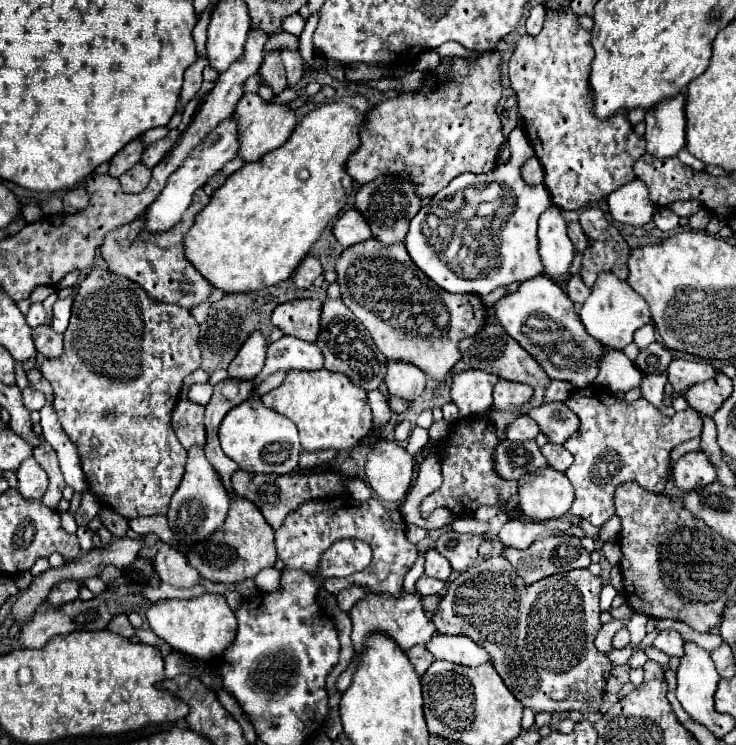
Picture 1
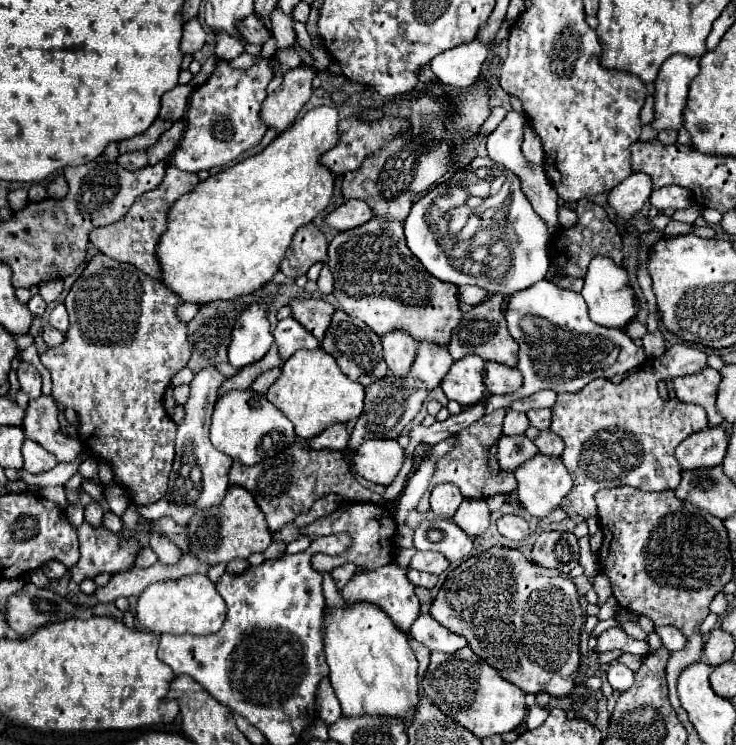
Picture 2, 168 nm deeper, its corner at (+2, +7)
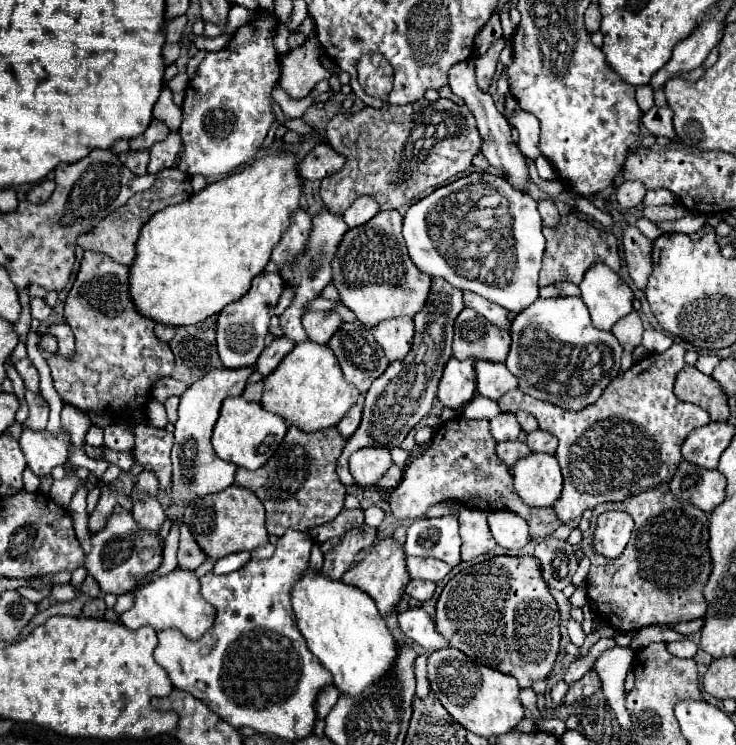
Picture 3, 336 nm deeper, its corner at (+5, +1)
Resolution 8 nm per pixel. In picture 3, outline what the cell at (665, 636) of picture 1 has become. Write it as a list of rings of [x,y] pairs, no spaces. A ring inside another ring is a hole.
[[[681,640],[681,642],[669,642],[667,650],[677,656],[677,658],[693,658],[697,652],[697,644],[691,640]]]

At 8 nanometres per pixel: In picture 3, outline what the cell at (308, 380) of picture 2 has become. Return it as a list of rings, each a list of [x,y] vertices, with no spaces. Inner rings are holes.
[[[305,340],[295,344],[277,370],[265,378],[261,406],[281,416],[289,426],[295,426],[303,432],[317,432],[335,426],[347,414],[347,410],[357,404],[357,400],[359,390],[355,390],[355,386],[343,378],[331,348]]]

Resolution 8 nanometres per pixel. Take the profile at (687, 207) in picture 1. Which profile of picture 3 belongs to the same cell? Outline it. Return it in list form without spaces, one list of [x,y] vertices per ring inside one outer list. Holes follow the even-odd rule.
[[[649,190],[645,194],[645,200],[643,200],[645,206],[673,206],[675,204],[675,196],[669,192],[669,190]]]

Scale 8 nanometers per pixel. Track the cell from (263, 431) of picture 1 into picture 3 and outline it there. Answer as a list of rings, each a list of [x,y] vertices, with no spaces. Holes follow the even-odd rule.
[[[237,396],[237,398],[223,400],[219,420],[213,428],[211,444],[213,444],[213,450],[217,452],[219,458],[233,462],[235,466],[241,466],[245,470],[257,470],[279,448],[279,444],[285,438],[285,432],[287,432],[287,424],[281,416],[267,412],[257,402],[247,402],[245,398]]]

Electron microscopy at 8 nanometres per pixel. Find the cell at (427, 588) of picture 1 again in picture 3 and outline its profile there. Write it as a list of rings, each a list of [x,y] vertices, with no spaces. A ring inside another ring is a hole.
[[[411,580],[407,584],[407,590],[405,590],[411,598],[419,600],[419,602],[425,602],[433,596],[435,592],[435,582],[425,582],[425,580]]]

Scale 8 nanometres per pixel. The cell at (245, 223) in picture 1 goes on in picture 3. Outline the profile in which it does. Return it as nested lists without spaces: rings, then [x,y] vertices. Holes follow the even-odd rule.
[[[293,152],[267,154],[241,172],[205,186],[187,202],[153,214],[141,230],[137,240],[137,258],[129,268],[131,298],[137,310],[155,322],[189,326],[219,314],[227,304],[243,298],[251,280],[265,270],[271,250],[279,244],[279,238],[291,224],[291,214],[301,208],[299,198],[303,194],[303,178],[299,178],[297,166],[299,158]]]

